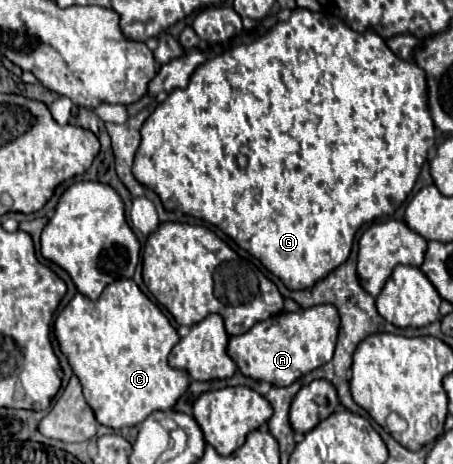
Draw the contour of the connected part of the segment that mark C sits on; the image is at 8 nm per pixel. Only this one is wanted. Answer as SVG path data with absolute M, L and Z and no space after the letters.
M134 280L108 284L98 300L76 294L58 314L54 332L82 382L86 402L108 428L132 428L156 410L174 408L190 386L188 372L168 364L168 354L180 340L178 332Z

